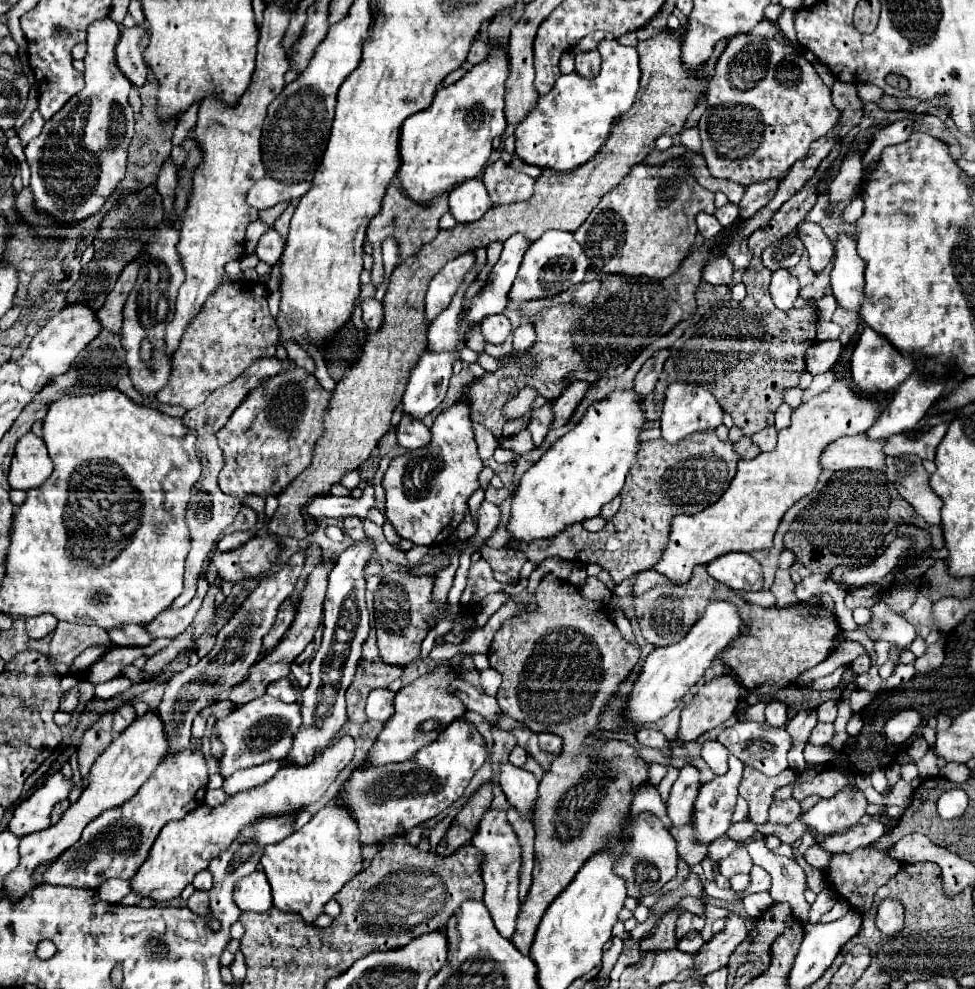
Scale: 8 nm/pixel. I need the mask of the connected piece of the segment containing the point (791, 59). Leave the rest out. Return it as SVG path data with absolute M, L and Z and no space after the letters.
M741 34L729 40L715 64L715 76L707 88L707 110L699 120L703 156L711 176L727 178L749 186L785 174L809 144L825 136L839 120L839 110L831 102L831 90L821 82L813 64L789 42L777 42L765 36Z

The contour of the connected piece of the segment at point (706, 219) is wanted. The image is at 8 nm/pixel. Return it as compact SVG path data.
M705 212L697 214L697 226L699 226L699 234L701 234L705 240L715 238L715 236L723 230L723 226L717 222L717 218L715 218L715 216L709 216L709 214L705 214Z

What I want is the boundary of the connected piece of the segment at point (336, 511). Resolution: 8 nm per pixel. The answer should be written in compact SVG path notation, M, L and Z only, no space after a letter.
M367 486L361 494L361 498L343 498L343 496L317 496L307 506L307 512L315 518L367 518L367 512L371 508L377 508L373 486Z

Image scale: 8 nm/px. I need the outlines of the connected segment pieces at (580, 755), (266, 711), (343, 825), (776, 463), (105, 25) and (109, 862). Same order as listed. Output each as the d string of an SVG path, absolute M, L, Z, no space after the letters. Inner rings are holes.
M545 576L537 592L537 610L533 614L521 614L507 618L501 628L495 632L495 638L489 648L489 662L495 670L503 674L503 684L497 692L501 710L525 724L533 732L551 732L563 738L563 754L553 760L549 772L539 784L539 802L535 812L535 868L533 884L521 912L517 916L517 930L511 936L511 942L521 954L529 954L529 948L535 938L535 930L549 908L549 904L571 884L581 866L597 852L613 848L621 836L621 828L627 822L631 800L641 784L649 780L647 762L639 758L637 750L627 742L619 740L601 740L597 748L585 748L585 738L595 730L601 710L609 704L613 692L623 682L623 676L639 660L639 646L627 642L619 628L609 620L607 612L599 602L587 600L579 590L567 582L561 582L553 576Z
M269 694L235 708L227 718L221 718L213 724L213 734L225 744L225 754L219 762L221 776L231 776L235 770L259 766L269 760L283 760L291 748L293 734L301 726L299 704L281 702Z
M337 802L327 804L321 808L309 824L305 824L301 830L293 832L279 844L271 844L265 848L261 866L267 874L267 880L273 890L273 906L281 912L293 912L303 918L305 924L313 924L321 914L325 904L355 876L363 870L363 858L361 858L361 844L359 844L359 828L355 818L349 814L347 808L341 808Z
M837 380L831 390L811 398L795 408L791 426L779 430L779 442L773 452L759 454L753 460L739 460L739 472L717 504L693 516L677 516L669 530L669 544L661 562L653 568L673 584L685 584L695 566L707 566L711 560L729 552L767 550L783 514L803 496L815 490L821 474L819 456L823 448L839 436L863 434L879 416L875 398L855 394L845 382Z
M107 16L105 20L95 20L87 28L87 56L85 56L85 88L75 94L51 120L45 122L41 134L33 138L27 148L27 164L31 168L31 192L33 208L41 214L53 218L55 226L75 226L89 216L95 216L109 196L115 192L117 184L125 178L127 148L133 138L135 114L127 102L131 84L125 74L117 68L115 52L117 36L121 36L119 26Z
M191 746L175 756L165 758L153 776L139 788L139 792L121 808L113 808L95 818L85 830L81 840L63 852L55 862L35 872L35 878L47 884L73 886L73 888L99 888L107 878L121 876L131 880L139 866L147 860L149 850L159 830L169 820L181 820L187 812L203 804L207 792L207 766L201 752L193 752Z

